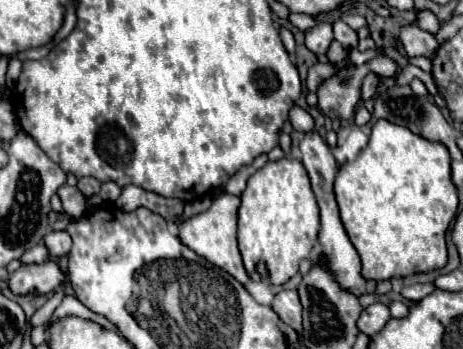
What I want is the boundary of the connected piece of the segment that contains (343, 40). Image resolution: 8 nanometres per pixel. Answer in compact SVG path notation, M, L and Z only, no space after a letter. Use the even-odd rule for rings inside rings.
M336 20L332 26L334 26L334 38L336 38L340 44L344 44L346 48L352 46L352 40L354 40L354 46L358 44L358 34L356 34L356 30L352 30L346 22Z

